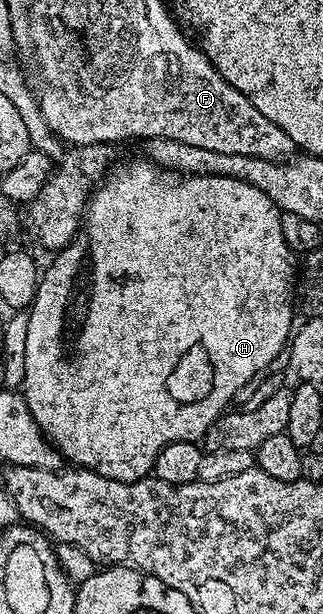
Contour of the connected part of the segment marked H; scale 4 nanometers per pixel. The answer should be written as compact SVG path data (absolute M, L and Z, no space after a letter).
M141 160L132 162L130 170L116 170L117 168L115 168L91 192L88 204L84 210L84 224L81 226L80 232L64 248L57 250L55 257L58 258L47 269L45 266L44 272L41 274L38 290L34 296L34 304L28 310L30 318L26 321L26 342L22 345L22 386L20 386L20 392L28 403L28 411L32 415L32 419L38 424L38 430L62 454L67 462L73 463L78 467L100 470L108 479L116 479L117 481L143 481L145 477L151 476L154 472L156 455L160 455L160 451L164 451L164 447L168 447L168 443L176 443L177 441L201 442L206 436L208 427L212 427L215 419L231 408L236 391L240 391L240 387L251 384L254 377L270 369L272 359L276 359L276 355L280 355L280 351L287 348L288 342L292 337L292 330L296 325L296 320L294 321L294 309L296 313L296 255L284 243L284 231L282 230L283 212L278 205L272 203L272 199L268 199L268 195L264 195L264 191L260 191L260 187L235 177L212 175L211 173L205 175L183 175L173 169L164 169L161 165L153 164L149 160Z

